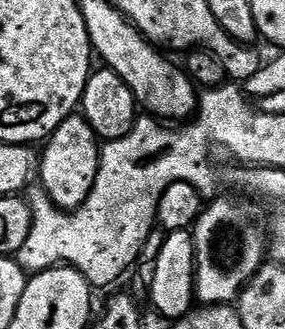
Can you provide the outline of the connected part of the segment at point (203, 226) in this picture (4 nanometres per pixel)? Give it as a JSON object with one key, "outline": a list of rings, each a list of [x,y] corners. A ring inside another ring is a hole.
{"outline":[[[221,197],[202,208],[191,232],[197,260],[196,300],[205,307],[232,306],[267,261],[267,225],[261,222],[260,211],[241,197]]]}

